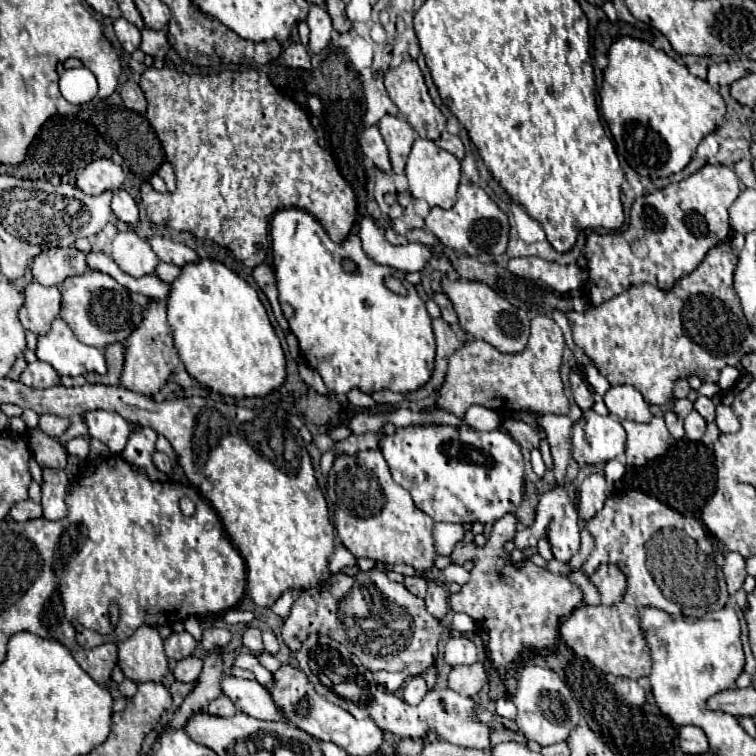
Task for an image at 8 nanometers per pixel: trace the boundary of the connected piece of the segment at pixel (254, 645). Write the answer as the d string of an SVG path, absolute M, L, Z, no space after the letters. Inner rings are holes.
M248 628L248 630L244 632L244 646L246 646L248 650L252 650L254 654L262 652L262 650L264 650L264 646L262 646L262 632L260 632L258 628Z

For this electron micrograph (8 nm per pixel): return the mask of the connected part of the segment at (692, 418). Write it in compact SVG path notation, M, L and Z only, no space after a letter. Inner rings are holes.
M692 410L684 420L684 430L690 440L700 440L706 432L706 420L702 420L702 416L696 410Z

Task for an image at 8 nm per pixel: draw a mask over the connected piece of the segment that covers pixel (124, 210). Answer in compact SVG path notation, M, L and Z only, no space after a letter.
M116 190L112 198L112 212L126 224L138 222L138 206L126 190Z

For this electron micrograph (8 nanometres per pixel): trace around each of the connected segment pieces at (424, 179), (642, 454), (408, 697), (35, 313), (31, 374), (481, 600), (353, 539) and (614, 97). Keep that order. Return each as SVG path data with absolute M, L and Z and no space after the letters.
M418 138L406 160L406 178L408 178L408 186L414 198L422 198L430 206L452 208L456 202L456 190L460 182L460 162L454 154L438 148L432 140Z
M652 416L648 424L624 420L622 422L628 442L626 442L626 460L630 466L644 466L650 460L664 456L670 448L670 432L662 416Z
M414 676L404 686L404 700L408 704L420 704L426 694L428 694L428 684L426 684L426 680L422 676Z
M32 280L24 286L24 304L18 314L24 328L38 336L46 334L52 320L60 314L60 290L56 286L42 286Z
M36 360L26 366L26 370L20 376L20 382L24 382L30 388L50 388L58 384L58 374L50 364Z
M506 514L504 518L496 520L492 534L482 548L478 548L474 542L458 542L450 554L450 560L456 565L461 566L466 560L474 560L474 568L470 570L468 584L464 584L458 594L450 596L450 608L452 608L452 612L466 612L470 618L474 618L476 624L480 624L488 632L490 660L492 660L494 668L500 672L500 676L506 678L506 688L510 694L516 690L516 678L506 674L510 664L522 656L528 656L530 650L554 650L556 640L558 640L558 626L560 626L562 618L568 616L574 608L578 608L582 604L582 590L576 584L572 584L566 576L552 574L552 572L532 564L528 558L524 560L522 566L514 566L510 562L510 554L504 552L504 542L512 540L514 534L516 534L516 516Z
M378 448L354 456L338 456L328 474L326 498L334 508L338 538L356 558L408 564L416 570L434 566L434 520L418 510L410 492L392 480L388 462Z
M624 36L624 38L616 40L616 42L610 46L610 50L608 50L608 68L604 70L604 78L599 95L602 116L604 116L604 120L608 122L608 128L610 128L612 136L614 136L614 140L616 140L616 152L618 152L620 156L624 156L626 162L628 162L640 176L650 176L652 180L680 172L680 170L690 162L690 158L692 158L692 154L696 152L700 140L722 126L724 114L726 114L726 106L724 106L722 96L720 96L716 90L712 90L706 80L692 76L684 64L678 64L676 60L672 60L664 50L656 50L656 48L652 48L648 42L638 40L638 38L632 38L632 36Z

